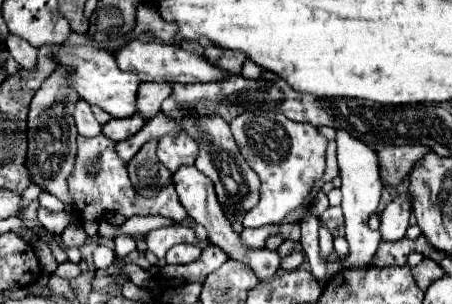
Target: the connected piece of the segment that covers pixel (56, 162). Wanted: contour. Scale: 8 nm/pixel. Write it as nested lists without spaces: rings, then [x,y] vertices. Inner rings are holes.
[[[59,69],[53,75],[49,75],[31,99],[29,115],[27,115],[25,165],[27,165],[27,171],[31,173],[33,183],[37,183],[43,191],[61,199],[65,203],[65,211],[71,213],[73,201],[71,201],[71,195],[67,193],[67,179],[75,165],[75,153],[77,153],[77,147],[75,147],[77,129],[73,121],[73,107],[79,101],[79,95],[65,85],[65,75],[67,75],[65,69]]]

